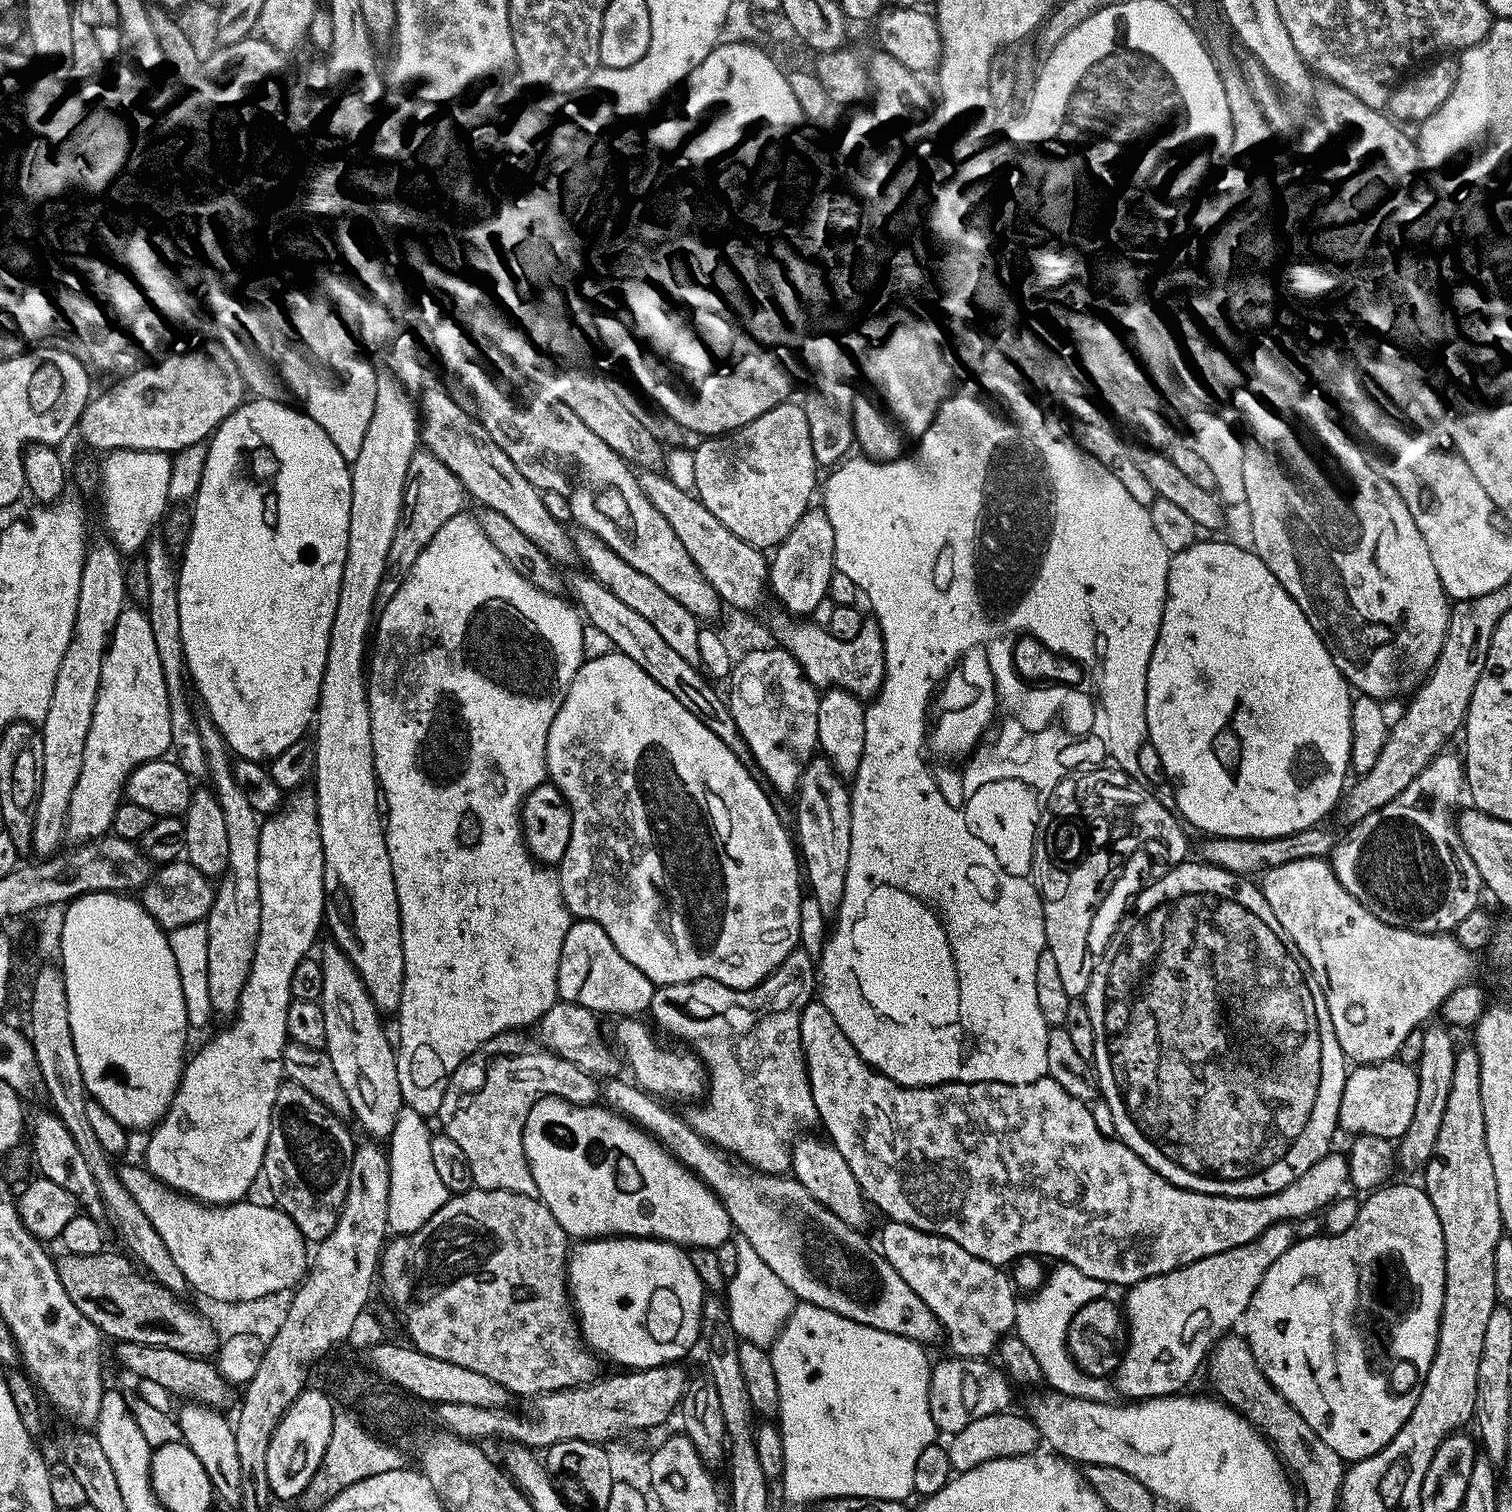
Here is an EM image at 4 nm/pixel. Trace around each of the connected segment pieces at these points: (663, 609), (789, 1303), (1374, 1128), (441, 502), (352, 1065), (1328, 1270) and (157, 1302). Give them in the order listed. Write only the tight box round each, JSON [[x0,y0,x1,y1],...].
[[574,531,701,662],[726,1243,794,1349],[1339,1058,1418,1141],[379,450,466,601],[318,942,405,1142],[1242,1184,1445,1461],[53,1250,221,1358]]

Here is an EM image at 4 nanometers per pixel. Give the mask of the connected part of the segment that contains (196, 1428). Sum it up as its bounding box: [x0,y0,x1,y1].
[176,1400,242,1510]

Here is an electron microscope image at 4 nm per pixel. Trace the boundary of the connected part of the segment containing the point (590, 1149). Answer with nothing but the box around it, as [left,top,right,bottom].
[524,1096,734,1249]

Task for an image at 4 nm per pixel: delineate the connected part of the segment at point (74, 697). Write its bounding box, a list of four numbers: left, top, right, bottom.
[32,542,126,857]

